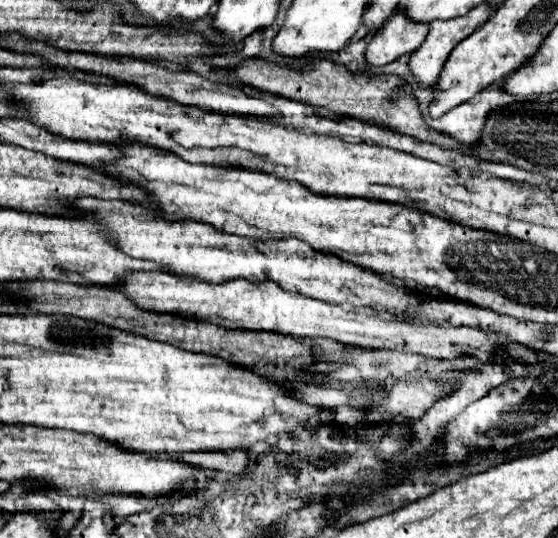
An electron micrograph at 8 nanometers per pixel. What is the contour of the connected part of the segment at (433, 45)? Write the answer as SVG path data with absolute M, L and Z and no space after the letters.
M457 16L455 20L433 20L425 42L411 54L411 70L415 78L433 86L439 80L439 72L449 56L449 52L471 32L475 32L485 20L471 16Z

